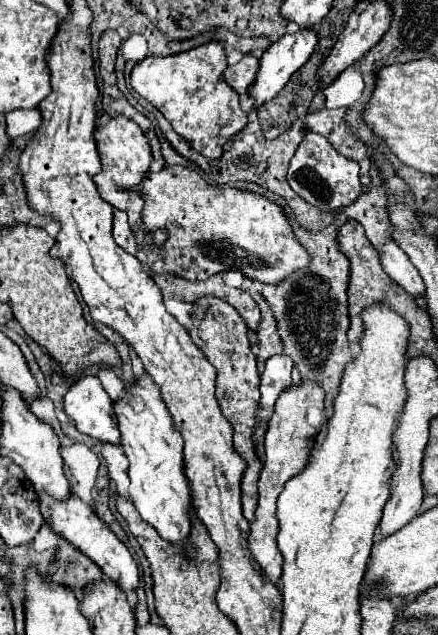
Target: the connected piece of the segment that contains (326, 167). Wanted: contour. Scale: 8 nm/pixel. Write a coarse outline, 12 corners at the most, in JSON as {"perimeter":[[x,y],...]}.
{"perimeter":[[309,133],[291,159],[291,189],[321,211],[361,195],[359,165]]}

